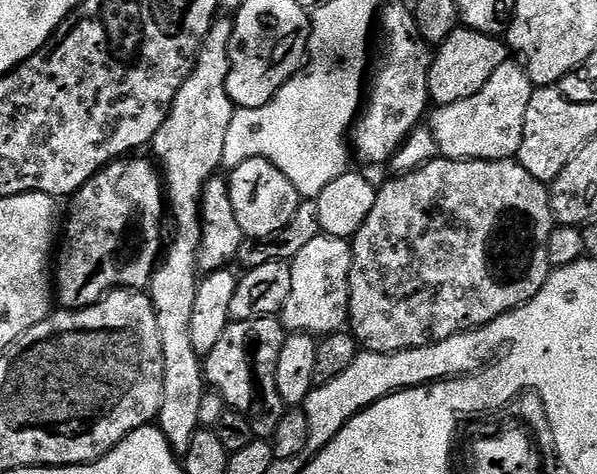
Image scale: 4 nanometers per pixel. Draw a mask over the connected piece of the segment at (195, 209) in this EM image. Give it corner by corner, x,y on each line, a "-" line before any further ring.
225,18
214,19
199,49
197,64
187,81
183,81
179,93
175,93
167,121
163,121
151,144
151,151
157,154
156,162
167,192
167,211
174,227
173,240
170,243
168,240
147,288
155,309
155,321
159,321
159,341
163,341
163,405
155,423
167,437
171,449
181,457
187,453
191,437
195,437
201,427
199,405
207,390
202,356
197,355
195,345
191,345
191,312
195,310
199,282
197,254
203,246
201,193
205,184
218,174
217,167
222,166
223,141
227,141
227,125
231,125
235,110
227,93
233,19

